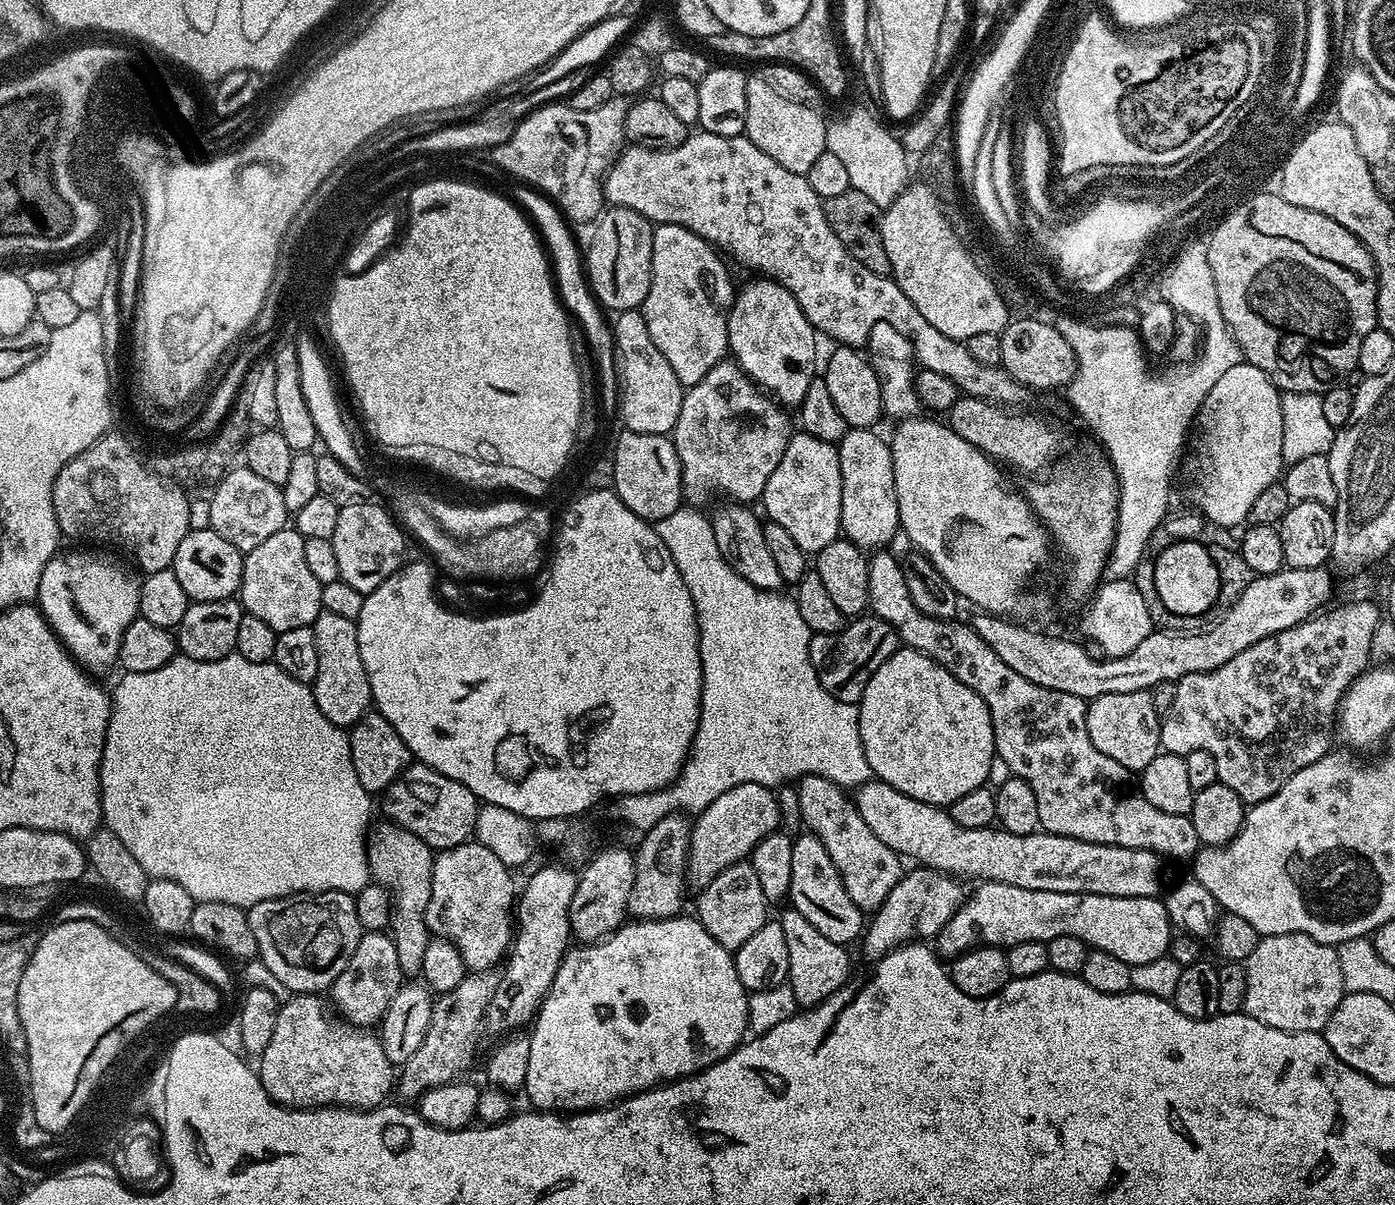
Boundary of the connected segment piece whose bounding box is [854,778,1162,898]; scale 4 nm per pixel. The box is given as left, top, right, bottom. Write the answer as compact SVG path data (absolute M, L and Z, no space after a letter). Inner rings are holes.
M870 779L855 789L854 799L858 814L866 821L866 826L874 830L878 842L886 842L901 858L916 860L917 865L932 868L936 872L947 872L957 878L980 876L981 881L1002 882L1010 886L1022 886L1022 890L1050 890L1062 894L1106 894L1114 898L1138 898L1139 896L1159 897L1160 864L1162 858L1157 852L1145 848L1095 844L1069 836L1055 836L1052 832L1037 830L1019 836L1010 834L999 826L989 826L978 830L966 830L954 822L951 811L935 804L918 802L878 779Z

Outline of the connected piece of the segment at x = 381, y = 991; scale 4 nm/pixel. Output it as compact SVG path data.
M368 930L361 935L358 950L354 950L354 958L346 962L346 970L342 970L342 974L338 974L338 978L332 983L331 1003L347 1023L376 1026L383 1020L394 994L405 980L405 974L398 966L398 950L391 935L384 930Z

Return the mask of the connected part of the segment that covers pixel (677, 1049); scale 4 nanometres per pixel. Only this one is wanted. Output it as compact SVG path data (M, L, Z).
M687 914L669 916L666 920L636 918L621 924L617 932L612 933L607 940L602 940L599 944L569 947L530 1028L530 1062L526 1062L526 1082L522 1092L523 1095L528 1095L528 1100L532 1103L529 1105L533 1109L541 1112L559 1110L564 1114L591 1112L634 1096L638 1092L644 1092L648 1088L658 1088L661 1084L670 1084L686 1076L692 1076L695 1072L706 1070L722 1058L729 1056L735 1048L740 1047L748 1032L750 993L742 986L742 978L738 978L733 953L718 942L714 942L714 938L710 938L707 930L700 925L699 919L689 916Z

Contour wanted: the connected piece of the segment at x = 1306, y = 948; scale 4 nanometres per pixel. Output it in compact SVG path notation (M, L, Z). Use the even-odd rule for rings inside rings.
M1301 932L1261 936L1258 946L1254 946L1254 954L1250 954L1250 958L1244 964L1244 969L1246 998L1243 1011L1258 1018L1258 1022L1266 1026L1274 1026L1274 1030L1323 1033L1326 1022L1330 1022L1330 1014L1334 1014L1338 1002L1342 1002L1346 994L1336 948Z

